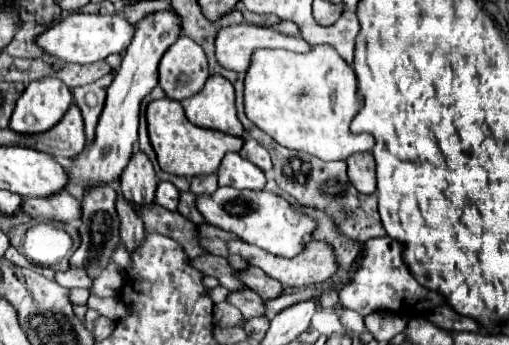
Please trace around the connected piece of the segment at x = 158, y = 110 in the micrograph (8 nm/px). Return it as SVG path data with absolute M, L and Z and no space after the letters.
M170 98L162 100L152 100L146 108L146 120L148 120L148 134L150 142L154 146L154 152L158 156L158 164L164 172L176 174L176 176L206 176L214 174L220 166L220 160L228 152L240 152L244 140L240 136L232 136L220 130L210 130L210 128L200 128L192 124L180 102L174 102Z

